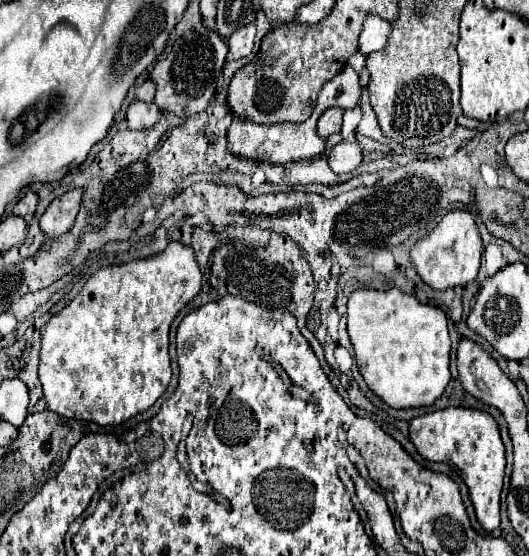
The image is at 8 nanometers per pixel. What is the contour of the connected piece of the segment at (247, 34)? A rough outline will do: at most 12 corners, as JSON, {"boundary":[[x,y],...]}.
{"boundary":[[255,23],[237,29],[229,37],[235,59],[247,57],[253,49]]}

